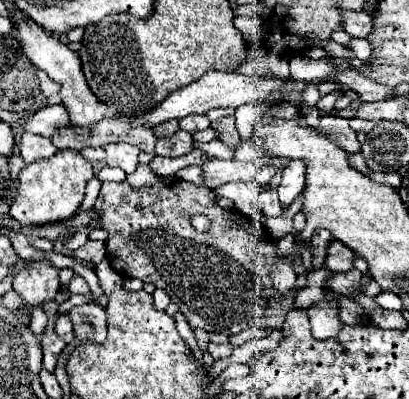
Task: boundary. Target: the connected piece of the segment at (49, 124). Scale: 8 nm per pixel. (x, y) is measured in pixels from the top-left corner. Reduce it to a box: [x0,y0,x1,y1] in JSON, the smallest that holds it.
[25,104,71,138]

